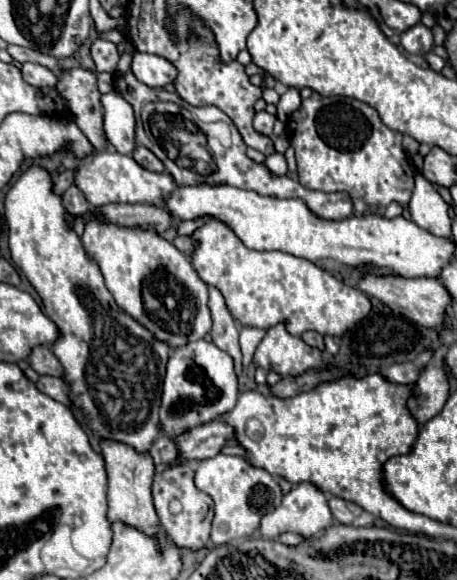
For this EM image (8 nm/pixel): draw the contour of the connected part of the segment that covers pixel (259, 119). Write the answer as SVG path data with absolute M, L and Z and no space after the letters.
M267 111L255 113L253 127L255 127L255 131L257 131L257 133L271 137L271 135L273 135L273 123L275 123L275 117L273 117L273 115L269 115Z

